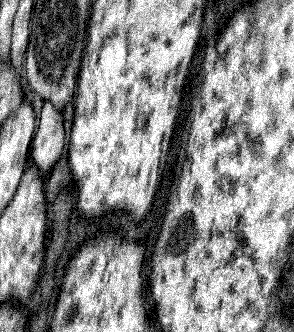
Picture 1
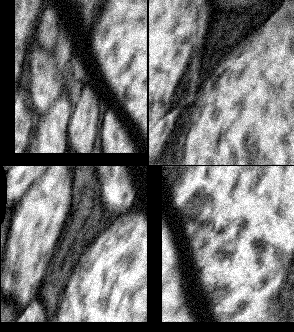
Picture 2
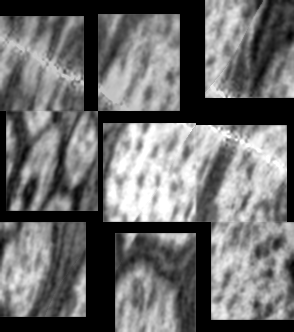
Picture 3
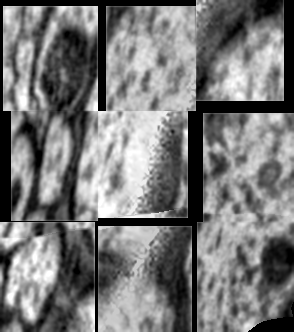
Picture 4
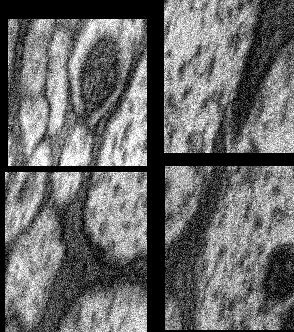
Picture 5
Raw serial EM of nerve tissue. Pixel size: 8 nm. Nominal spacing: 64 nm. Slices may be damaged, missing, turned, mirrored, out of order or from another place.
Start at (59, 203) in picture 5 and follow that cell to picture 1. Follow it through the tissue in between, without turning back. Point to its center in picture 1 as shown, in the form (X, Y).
(45, 147)

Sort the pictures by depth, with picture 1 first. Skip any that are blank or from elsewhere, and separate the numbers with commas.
1, 2, 3, 4, 5

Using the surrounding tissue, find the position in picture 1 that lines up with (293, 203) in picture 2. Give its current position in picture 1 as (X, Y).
(288, 211)

